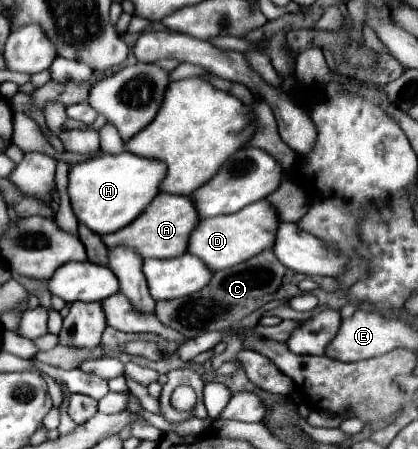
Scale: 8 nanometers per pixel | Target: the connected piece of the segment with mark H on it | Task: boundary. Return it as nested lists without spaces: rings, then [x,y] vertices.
[[[128,151],[108,157],[98,155],[94,159],[76,163],[70,167],[68,173],[68,195],[72,211],[78,219],[78,223],[86,225],[90,231],[98,235],[114,233],[120,227],[128,225],[142,213],[152,197],[158,193],[158,185],[166,175],[166,165],[160,161],[144,159],[138,155],[132,155]]]

